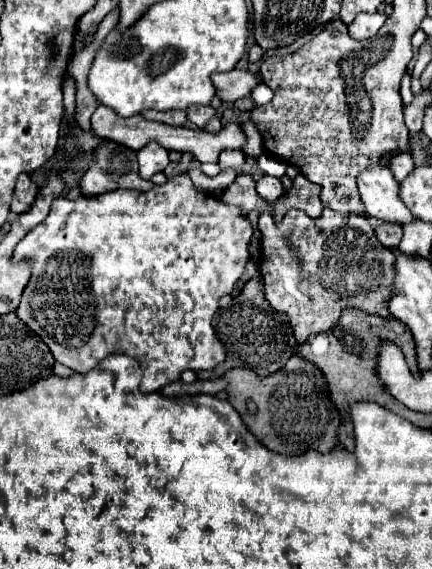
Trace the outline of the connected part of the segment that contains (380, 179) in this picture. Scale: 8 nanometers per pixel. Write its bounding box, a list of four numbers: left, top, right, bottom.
[359,166,415,224]

